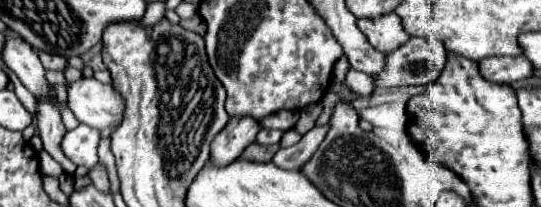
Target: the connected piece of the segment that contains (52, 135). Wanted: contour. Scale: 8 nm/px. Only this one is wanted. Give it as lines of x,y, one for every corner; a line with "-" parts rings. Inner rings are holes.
39,103
39,111
37,111
37,129
39,129
39,137
43,141
43,149
63,167
63,171
67,175
75,173
75,165
65,157
63,149
61,149
61,139
65,137
67,129
61,123
61,115
57,111
57,107
49,107
49,103

